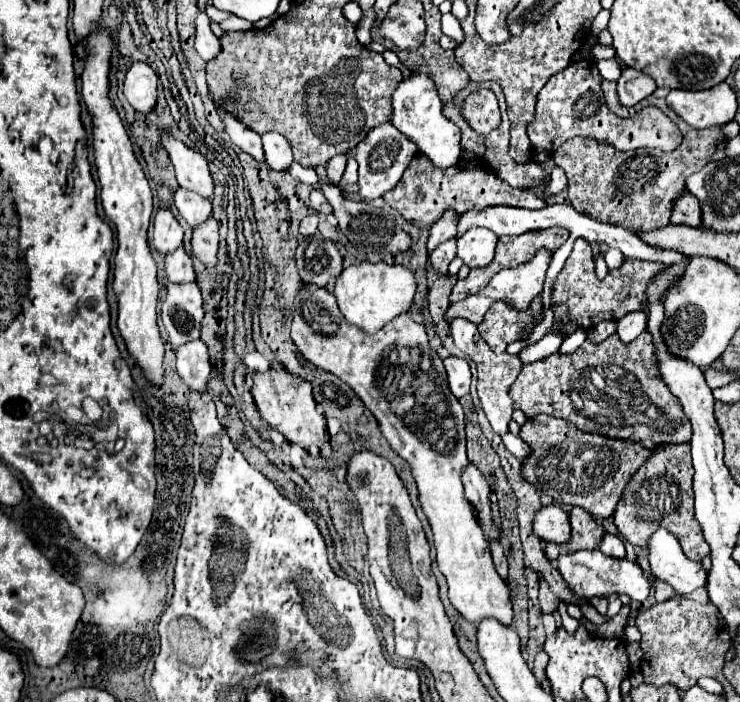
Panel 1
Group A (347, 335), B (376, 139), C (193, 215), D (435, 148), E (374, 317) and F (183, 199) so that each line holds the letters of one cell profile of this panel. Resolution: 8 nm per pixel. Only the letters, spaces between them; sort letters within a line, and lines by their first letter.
A
B
C F
D
E

